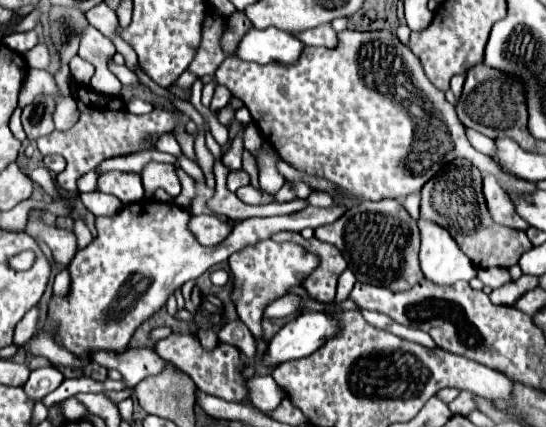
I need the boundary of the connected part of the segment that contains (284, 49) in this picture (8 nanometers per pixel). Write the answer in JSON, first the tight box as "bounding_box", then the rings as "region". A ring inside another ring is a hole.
{"bounding_box":[237,28,305,66],"region":[[[253,28],[241,40],[237,56],[241,60],[249,60],[257,64],[279,62],[289,66],[301,58],[303,50],[305,44],[291,34],[285,34],[277,28],[265,28],[265,30]]]}

